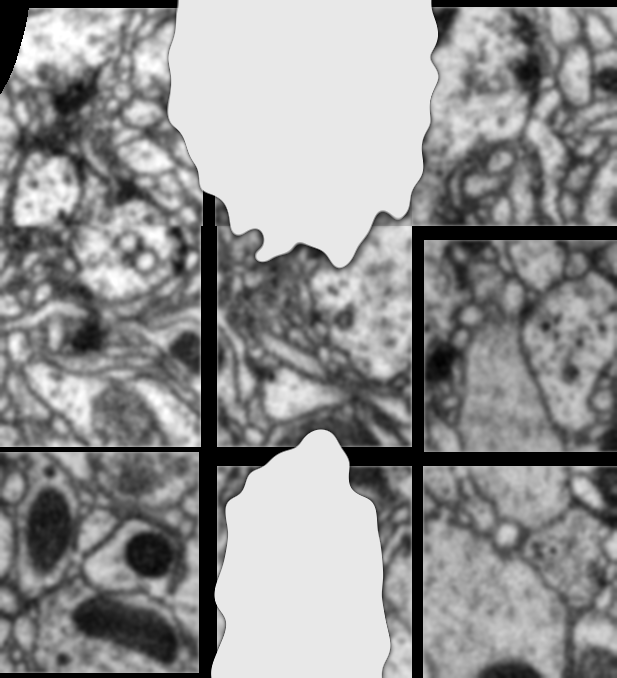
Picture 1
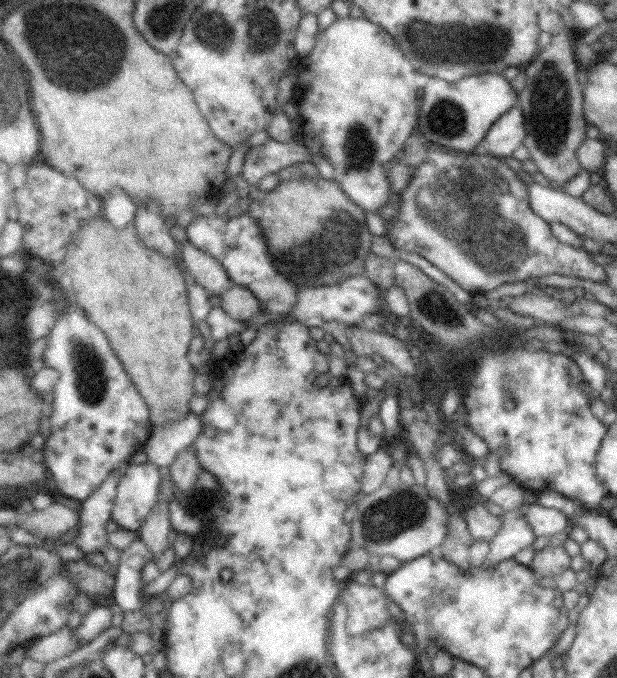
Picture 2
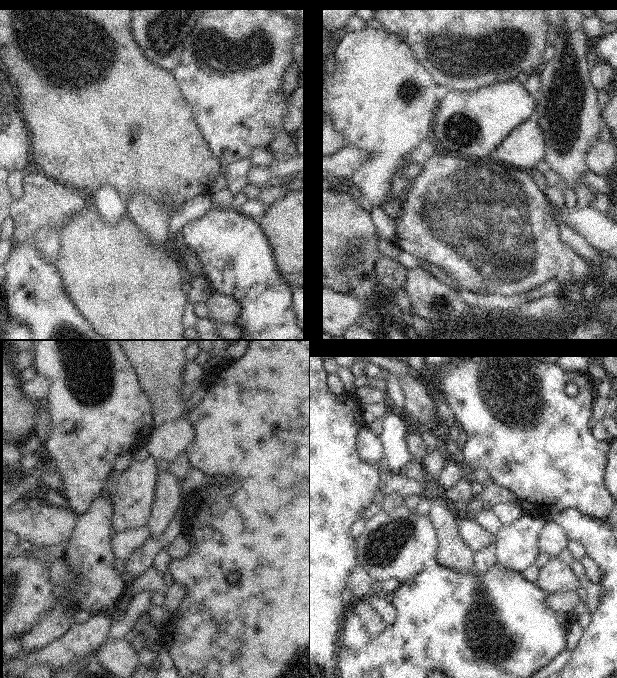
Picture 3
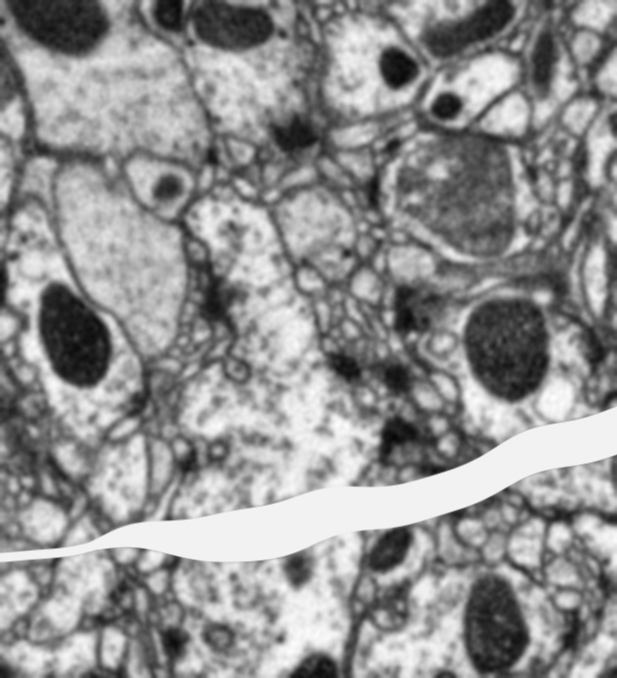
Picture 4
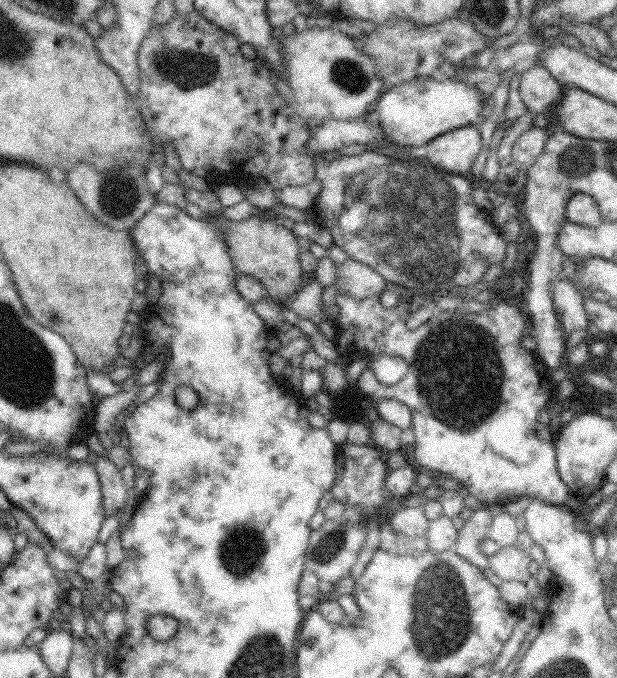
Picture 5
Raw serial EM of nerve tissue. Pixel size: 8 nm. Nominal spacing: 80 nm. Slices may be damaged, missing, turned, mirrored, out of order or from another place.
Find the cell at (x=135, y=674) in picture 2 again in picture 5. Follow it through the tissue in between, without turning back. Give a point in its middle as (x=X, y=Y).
(x=57, y=648)

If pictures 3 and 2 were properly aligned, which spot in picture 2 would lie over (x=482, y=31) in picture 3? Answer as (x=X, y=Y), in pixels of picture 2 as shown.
(x=468, y=21)

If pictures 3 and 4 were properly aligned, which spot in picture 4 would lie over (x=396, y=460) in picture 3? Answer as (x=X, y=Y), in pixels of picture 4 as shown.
(x=391, y=425)

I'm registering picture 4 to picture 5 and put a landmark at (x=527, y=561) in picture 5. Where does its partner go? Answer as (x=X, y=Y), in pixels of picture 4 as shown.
(x=584, y=567)

